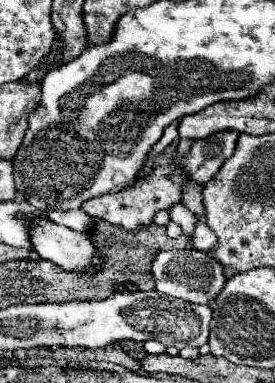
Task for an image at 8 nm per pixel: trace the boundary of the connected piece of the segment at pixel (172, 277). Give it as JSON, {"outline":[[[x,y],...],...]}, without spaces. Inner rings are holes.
{"outline":[[[200,250],[158,252],[158,256],[154,258],[154,262],[150,266],[150,272],[154,274],[158,292],[162,292],[166,296],[182,298],[192,304],[210,304],[210,300],[214,300],[226,284],[222,266],[210,254],[200,252]]]}

